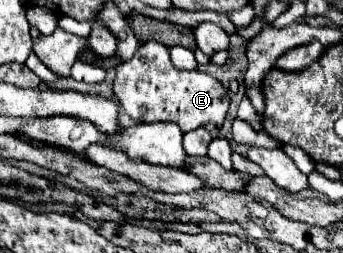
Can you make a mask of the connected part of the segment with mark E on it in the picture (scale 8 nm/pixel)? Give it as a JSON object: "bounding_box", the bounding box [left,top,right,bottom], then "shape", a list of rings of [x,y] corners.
{"bounding_box":[114,43,230,133],"shape":[[[142,43],[134,57],[116,67],[114,97],[122,103],[124,111],[136,123],[158,123],[172,121],[186,133],[200,125],[224,123],[230,107],[230,91],[212,75],[204,71],[182,71],[170,63],[168,47],[160,43]]]}

